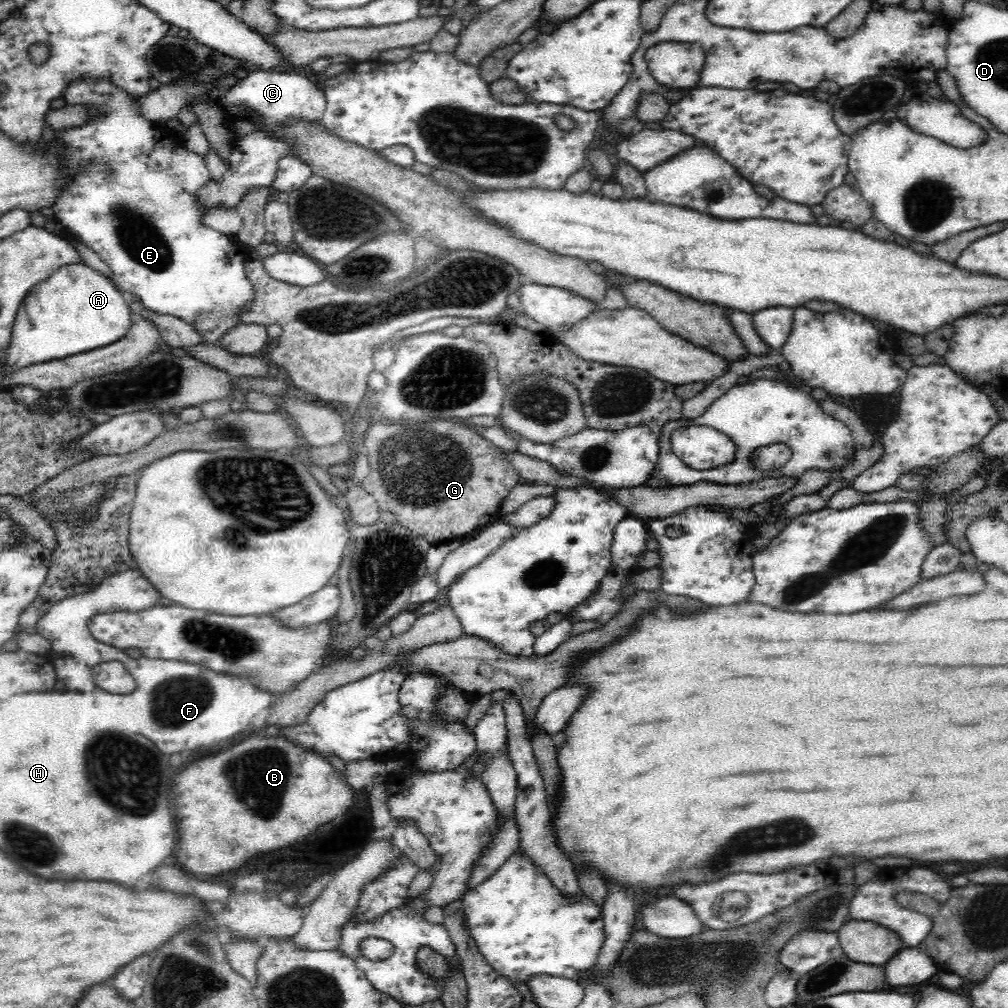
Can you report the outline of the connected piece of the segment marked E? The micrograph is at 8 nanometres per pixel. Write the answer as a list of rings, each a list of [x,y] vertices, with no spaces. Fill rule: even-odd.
[[[92,78],[89,80],[76,79],[60,96],[66,105],[84,105],[88,107],[88,111],[92,113],[90,120],[76,126],[76,128],[66,128],[55,132],[55,139],[60,140],[60,144],[64,144],[64,148],[68,148],[68,168],[84,168],[84,172],[80,172],[80,180],[76,180],[76,184],[72,184],[72,188],[64,190],[64,196],[60,196],[60,200],[56,200],[56,204],[52,204],[52,220],[58,222],[58,226],[54,226],[66,236],[70,236],[73,240],[84,244],[98,254],[102,262],[105,262],[112,271],[113,280],[121,292],[130,292],[135,294],[139,301],[142,302],[144,309],[152,311],[158,315],[170,315],[188,324],[191,324],[205,339],[207,344],[216,344],[224,334],[236,326],[238,316],[242,314],[247,303],[255,298],[255,290],[252,288],[251,281],[247,279],[244,272],[244,263],[246,260],[246,250],[240,243],[230,243],[228,235],[218,232],[209,226],[206,226],[202,219],[207,213],[200,202],[197,202],[197,192],[211,182],[211,174],[205,165],[204,159],[195,152],[184,148],[184,144],[180,139],[176,139],[166,132],[162,125],[154,120],[148,120],[141,112],[139,112],[139,104],[137,97],[129,95],[121,90],[120,87],[113,86],[104,78]]]

